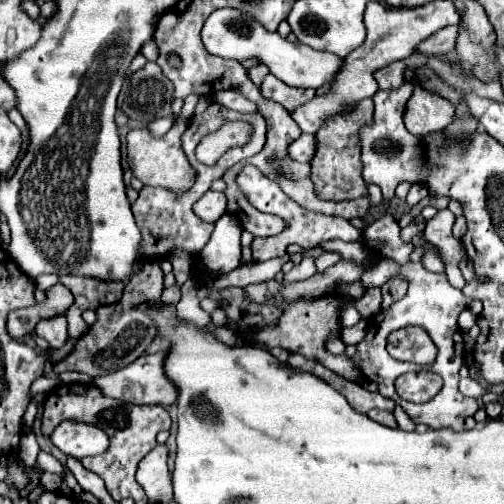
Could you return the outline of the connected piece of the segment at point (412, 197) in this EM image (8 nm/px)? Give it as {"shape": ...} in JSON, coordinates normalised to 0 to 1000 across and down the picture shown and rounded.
{"shape":[[[817,365],[813,381],[806,389],[806,401],[810,401],[810,409],[825,409],[845,389],[849,389],[849,373],[841,365]]]}

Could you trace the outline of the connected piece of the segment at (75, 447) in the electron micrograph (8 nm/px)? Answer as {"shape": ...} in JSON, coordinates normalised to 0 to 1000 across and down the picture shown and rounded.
{"shape":[[[123,837],[107,861],[99,865],[103,881],[119,889],[131,905],[147,909],[171,909],[171,905],[194,905],[210,897],[214,889],[214,865],[190,845],[179,841],[147,841],[147,837]]]}

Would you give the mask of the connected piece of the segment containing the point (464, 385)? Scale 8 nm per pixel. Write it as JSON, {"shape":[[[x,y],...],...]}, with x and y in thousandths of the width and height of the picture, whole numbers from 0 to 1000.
{"shape":[[[917,750],[913,754],[913,778],[921,786],[937,786],[937,790],[952,790],[964,782],[964,770],[956,770],[952,758],[937,754],[937,750]]]}

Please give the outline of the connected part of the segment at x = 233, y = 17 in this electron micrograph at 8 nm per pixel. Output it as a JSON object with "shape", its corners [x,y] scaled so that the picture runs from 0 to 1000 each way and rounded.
{"shape":[[[437,16],[425,20],[405,52],[401,52],[401,83],[409,99],[425,111],[440,115],[460,115],[460,119],[508,119],[512,127],[528,127],[536,143],[575,167],[575,171],[595,171],[595,175],[635,175],[643,163],[655,163],[663,155],[663,143],[671,143],[679,119],[655,103],[627,103],[607,87],[595,83],[571,83],[560,75],[552,63],[528,60],[512,40],[480,24],[468,24],[464,16]]]}

